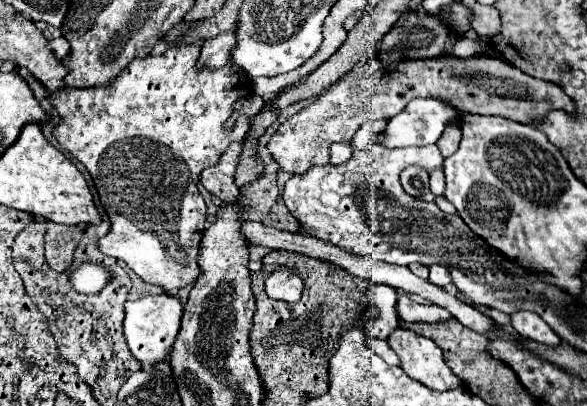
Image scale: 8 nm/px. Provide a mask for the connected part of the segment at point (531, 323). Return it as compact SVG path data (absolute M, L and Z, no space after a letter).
M520 310L520 312L512 314L510 318L512 318L514 332L520 334L522 338L530 338L530 340L546 344L546 346L558 346L560 344L558 334L538 314Z

